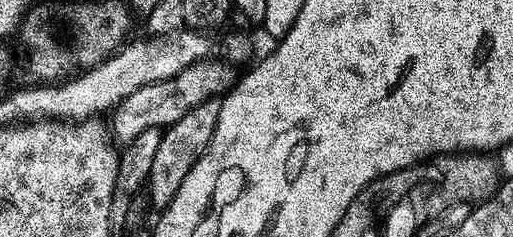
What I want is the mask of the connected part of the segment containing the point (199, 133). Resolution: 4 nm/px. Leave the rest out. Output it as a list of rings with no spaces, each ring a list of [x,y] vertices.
[[[207,100],[194,106],[194,110],[182,114],[182,118],[178,118],[178,122],[169,124],[167,128],[163,129],[146,185],[153,209],[163,210],[168,207],[174,194],[178,194],[178,186],[182,186],[182,178],[186,178],[186,174],[190,174],[194,162],[198,162],[198,158],[202,158],[202,154],[207,152],[210,138],[214,138],[214,126],[218,126],[219,113],[220,100]]]

